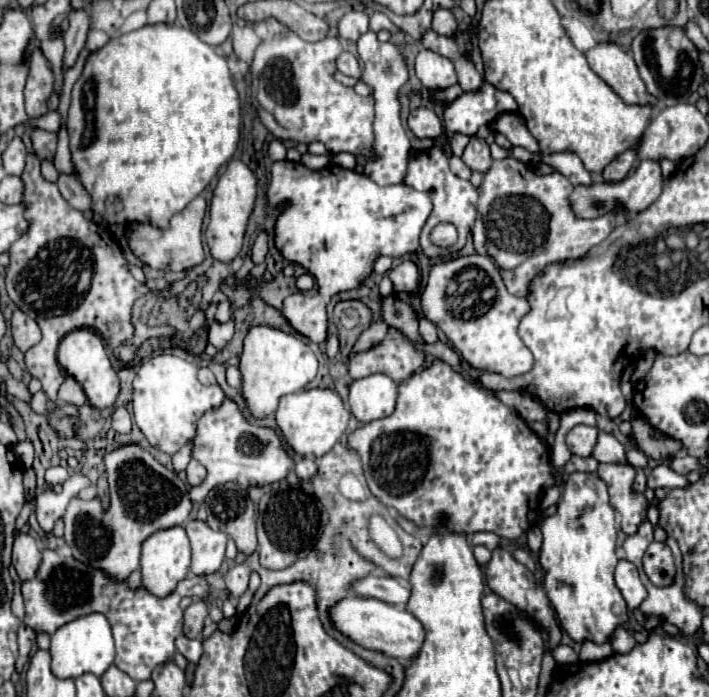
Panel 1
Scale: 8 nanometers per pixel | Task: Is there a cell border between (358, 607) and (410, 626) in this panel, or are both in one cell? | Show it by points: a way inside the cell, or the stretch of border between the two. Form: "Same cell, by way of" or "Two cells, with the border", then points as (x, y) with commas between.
Same cell, by way of (406, 621)

